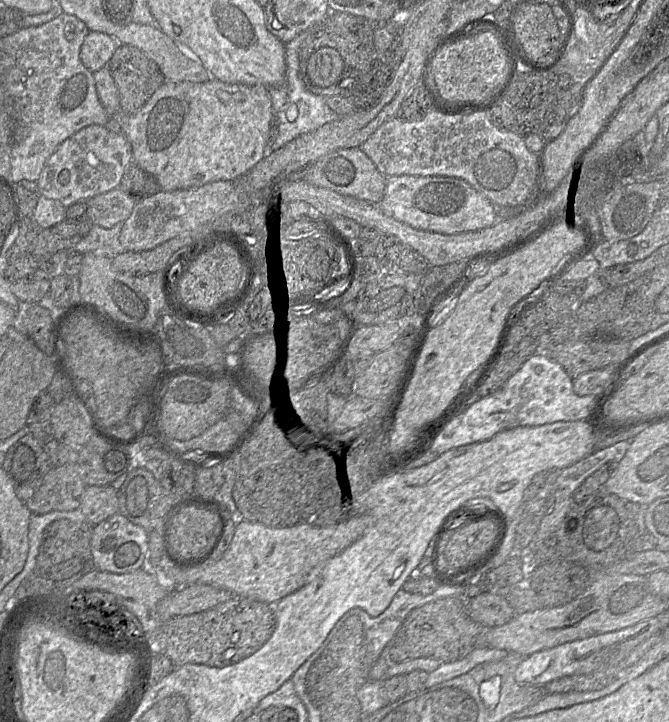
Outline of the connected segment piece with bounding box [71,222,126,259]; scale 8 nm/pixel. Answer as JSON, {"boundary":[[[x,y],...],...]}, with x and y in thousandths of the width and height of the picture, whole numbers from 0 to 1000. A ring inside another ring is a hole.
{"boundary":[[[178,307],[167,316],[157,317],[139,312],[133,323],[106,346],[120,352],[139,350],[163,359],[188,349],[178,334],[185,307]]]}

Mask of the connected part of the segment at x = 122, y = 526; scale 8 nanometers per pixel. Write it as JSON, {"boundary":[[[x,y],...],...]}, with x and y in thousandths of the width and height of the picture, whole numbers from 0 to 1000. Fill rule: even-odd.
{"boundary":[[[176,709],[141,727],[135,756],[142,788],[188,795],[218,785],[223,740]]]}

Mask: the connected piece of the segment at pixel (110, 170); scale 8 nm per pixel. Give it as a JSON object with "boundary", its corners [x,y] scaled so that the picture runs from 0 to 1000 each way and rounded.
{"boundary":[[[133,173],[93,197],[72,219],[55,249],[57,269],[87,277],[99,288],[118,278],[132,278],[145,270],[178,260],[187,234],[197,222],[197,205],[187,186],[166,183],[157,175]]]}

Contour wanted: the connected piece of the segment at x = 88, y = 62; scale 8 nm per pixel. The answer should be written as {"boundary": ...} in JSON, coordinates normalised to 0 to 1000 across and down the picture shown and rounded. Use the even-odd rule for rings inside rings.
{"boundary":[[[133,43],[120,66],[120,82],[138,101],[160,91],[175,65],[181,62],[164,48]]]}

